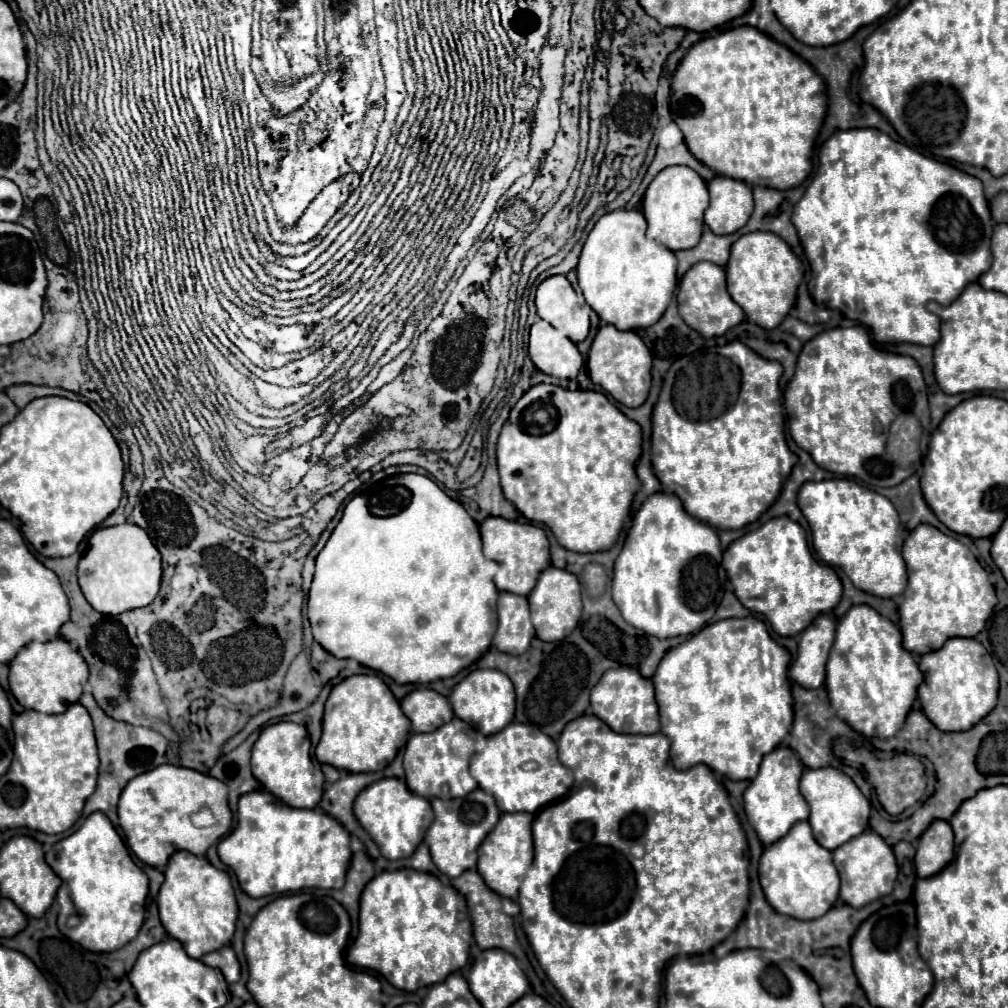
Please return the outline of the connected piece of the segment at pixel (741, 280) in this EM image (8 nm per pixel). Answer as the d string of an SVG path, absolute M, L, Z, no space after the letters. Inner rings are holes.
M750 232L732 244L732 254L726 266L728 292L744 310L746 318L766 330L776 328L796 300L796 290L802 280L802 264L790 246L768 232Z

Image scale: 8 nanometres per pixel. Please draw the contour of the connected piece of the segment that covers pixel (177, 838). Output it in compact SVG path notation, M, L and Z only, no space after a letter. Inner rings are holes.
M174 764L156 766L156 770L132 778L132 782L128 782L124 788L124 794L120 794L118 818L134 854L144 864L150 864L158 870L164 870L168 858L176 850L188 850L196 856L204 856L206 850L232 826L228 788L224 782L216 782L216 778L208 774ZM202 806L208 806L216 816L216 824L210 828L194 828L190 822L190 814Z

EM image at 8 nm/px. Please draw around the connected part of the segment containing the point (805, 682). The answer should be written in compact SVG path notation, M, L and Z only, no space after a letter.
M820 614L802 632L798 642L798 656L790 666L790 678L804 688L820 688L826 680L828 652L834 644L836 622L830 614Z

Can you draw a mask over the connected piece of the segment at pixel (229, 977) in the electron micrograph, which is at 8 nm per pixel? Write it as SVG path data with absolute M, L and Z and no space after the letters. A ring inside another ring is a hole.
M222 946L220 950L214 950L212 954L204 954L202 962L212 968L220 968L228 984L232 984L240 978L240 964L238 964L238 958L230 946Z

